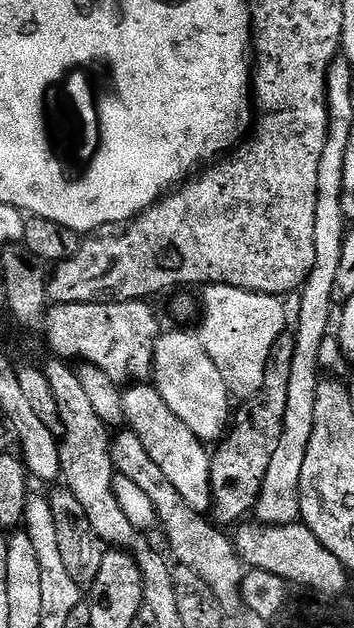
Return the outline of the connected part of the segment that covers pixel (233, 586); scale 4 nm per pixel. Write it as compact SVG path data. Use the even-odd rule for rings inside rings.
M123 430L119 433L121 434L118 437L116 435L111 442L112 462L115 466L116 473L121 475L126 481L132 483L133 486L143 489L143 492L146 492L151 502L155 504L158 523L167 536L167 542L171 548L171 552L176 558L174 561L178 565L189 567L199 574L200 578L204 580L206 585L212 590L216 602L223 611L230 612L230 610L237 609L240 611L243 606L243 599L241 597L242 580L245 578L247 572L244 563L238 556L236 543L234 541L232 543L219 530L221 528L217 527L206 515L203 515L200 511L186 504L186 501L183 500L183 496L179 495L175 486L166 479L163 470L155 464L155 460L151 460L151 456L147 454L147 450L143 447L142 441L139 440L132 431Z

